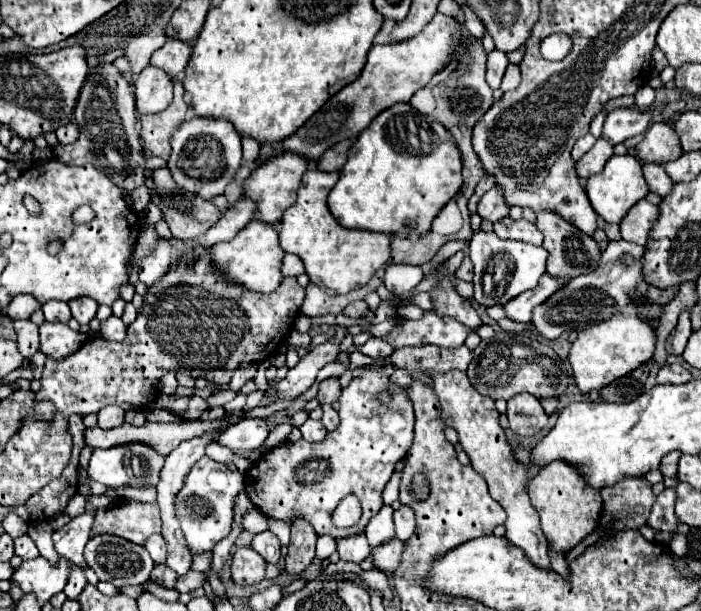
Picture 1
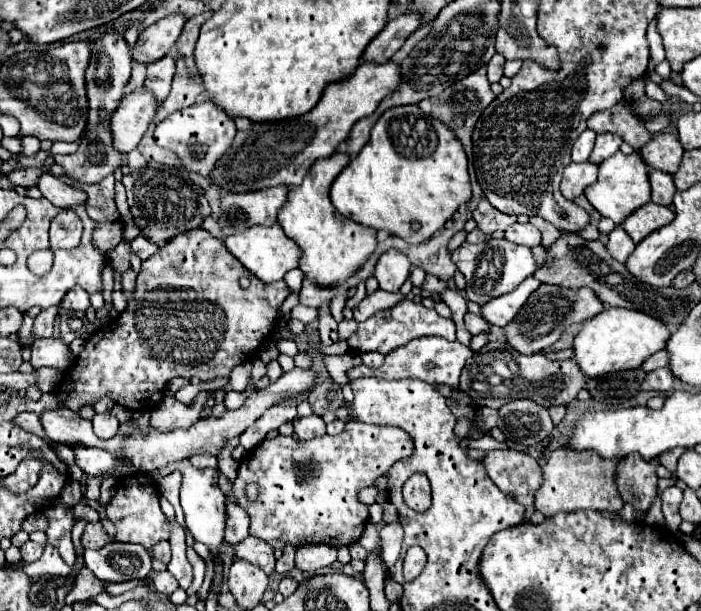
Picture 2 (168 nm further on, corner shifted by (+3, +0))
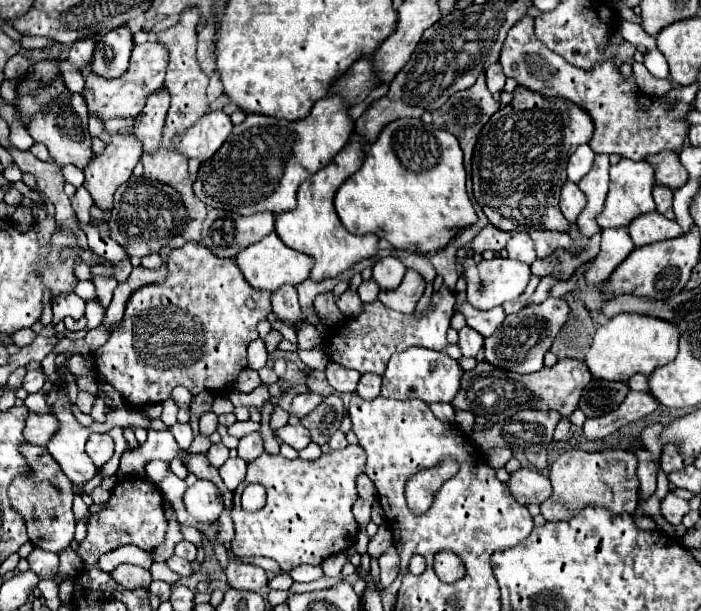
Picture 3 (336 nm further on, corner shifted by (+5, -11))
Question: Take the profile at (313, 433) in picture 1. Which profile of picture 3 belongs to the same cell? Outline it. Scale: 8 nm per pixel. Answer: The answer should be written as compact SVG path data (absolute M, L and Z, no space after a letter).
M287 423L287 425L283 425L277 433L279 433L279 437L281 437L287 445L291 445L291 447L297 449L297 451L305 449L305 447L311 443L309 431L307 431L301 423L295 423L295 425Z

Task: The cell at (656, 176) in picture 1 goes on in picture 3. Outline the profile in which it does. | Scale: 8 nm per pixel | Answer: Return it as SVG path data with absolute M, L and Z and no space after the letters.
M657 185L657 187L653 189L653 199L655 199L657 211L659 211L661 215L665 215L665 217L669 217L669 219L675 217L675 215L673 215L673 207L671 207L671 203L673 203L673 191L671 191L669 187Z

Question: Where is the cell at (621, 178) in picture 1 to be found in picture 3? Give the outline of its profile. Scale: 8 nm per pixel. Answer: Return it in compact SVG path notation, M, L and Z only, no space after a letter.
M621 159L617 165L611 165L611 183L609 183L609 193L605 201L603 213L597 217L597 223L607 229L607 227L627 227L635 217L655 211L655 201L653 201L653 185L655 185L655 171L647 161L631 161L631 159Z

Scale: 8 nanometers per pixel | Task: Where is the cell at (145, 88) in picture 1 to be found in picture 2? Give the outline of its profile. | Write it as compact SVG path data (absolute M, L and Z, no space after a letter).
M145 86L141 90L127 94L121 100L117 112L111 116L113 146L123 154L131 152L143 138L155 114L157 114L155 98L151 96L151 92L147 92Z

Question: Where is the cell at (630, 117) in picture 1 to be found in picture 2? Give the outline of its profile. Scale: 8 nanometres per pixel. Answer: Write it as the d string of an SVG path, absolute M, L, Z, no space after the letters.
M601 132L601 134L597 134L595 148L593 148L589 160L595 162L595 164L601 164L605 158L609 158L611 154L615 154L621 144L623 144L621 136L615 136L611 132Z

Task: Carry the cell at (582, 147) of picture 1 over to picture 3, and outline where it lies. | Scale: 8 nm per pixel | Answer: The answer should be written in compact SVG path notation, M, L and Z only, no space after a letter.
M587 145L577 147L575 153L569 157L567 177L569 177L573 183L579 183L579 181L589 173L589 169L593 167L593 159L595 159L595 153L593 153Z

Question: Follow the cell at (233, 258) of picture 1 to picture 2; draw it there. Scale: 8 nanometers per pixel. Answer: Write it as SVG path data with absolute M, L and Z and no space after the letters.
M273 224L273 226L251 226L247 228L245 232L239 232L235 236L227 236L225 240L225 246L227 250L251 272L255 274L259 280L263 280L265 284L271 284L271 282L279 282L283 280L285 272L293 270L295 266L299 266L299 246L289 240L285 236L285 232L281 230L279 224Z

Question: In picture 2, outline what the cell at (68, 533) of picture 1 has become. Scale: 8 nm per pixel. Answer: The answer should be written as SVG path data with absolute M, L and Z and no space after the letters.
M45 544L43 556L37 562L23 562L21 566L11 566L7 564L7 568L19 568L25 574L29 574L31 578L39 578L43 574L55 574L55 576L67 576L71 572L71 568L67 568L67 564L59 558L59 552L55 552L55 546Z

